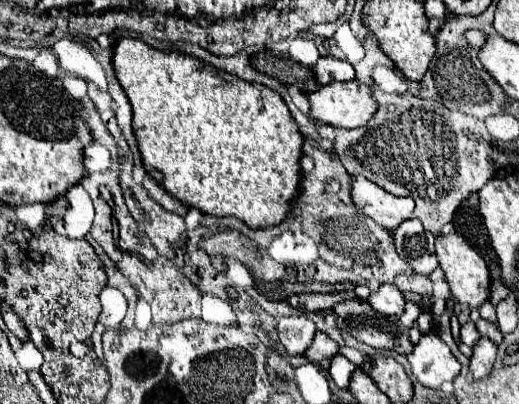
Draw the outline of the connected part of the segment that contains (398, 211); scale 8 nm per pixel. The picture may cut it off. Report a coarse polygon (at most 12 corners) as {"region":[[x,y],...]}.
{"region":[[363,176],[351,200],[389,232],[411,218],[415,202],[397,198]]}

